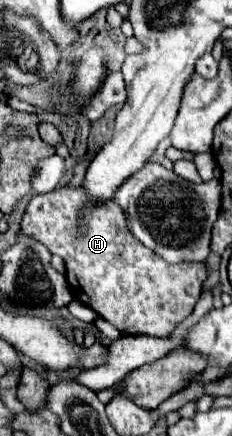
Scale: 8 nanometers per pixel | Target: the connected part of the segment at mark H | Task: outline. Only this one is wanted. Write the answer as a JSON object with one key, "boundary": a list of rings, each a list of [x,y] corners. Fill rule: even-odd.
{"boundary":[[[62,186],[48,194],[38,194],[26,206],[22,218],[22,232],[32,236],[36,242],[44,244],[50,254],[58,254],[66,264],[66,280],[72,288],[72,296],[82,304],[90,306],[98,316],[118,328],[124,336],[126,334],[146,334],[168,338],[172,330],[192,314],[200,292],[202,282],[206,280],[204,264],[180,264],[168,266],[164,264],[152,250],[144,248],[140,242],[134,240],[132,232],[128,230],[124,212],[118,208],[116,202],[92,202],[88,200],[84,188],[68,188]]]}

